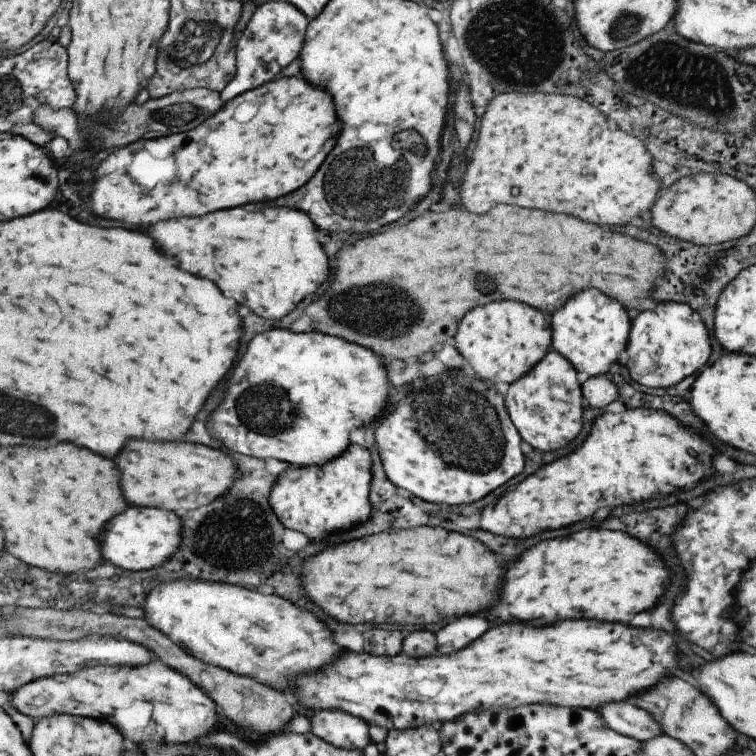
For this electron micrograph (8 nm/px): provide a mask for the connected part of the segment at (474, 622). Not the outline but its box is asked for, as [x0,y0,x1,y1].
[435,616,487,654]

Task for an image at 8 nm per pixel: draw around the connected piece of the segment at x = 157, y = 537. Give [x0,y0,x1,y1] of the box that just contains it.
[99,506,181,571]

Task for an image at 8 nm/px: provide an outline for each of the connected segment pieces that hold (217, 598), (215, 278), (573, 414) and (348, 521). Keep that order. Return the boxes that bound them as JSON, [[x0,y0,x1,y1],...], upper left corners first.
[[141,578,339,690],[147,208,327,320],[502,350,583,452],[269,443,371,540]]

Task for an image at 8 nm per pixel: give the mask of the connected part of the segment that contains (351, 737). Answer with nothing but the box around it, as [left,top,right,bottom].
[309,710,371,751]

